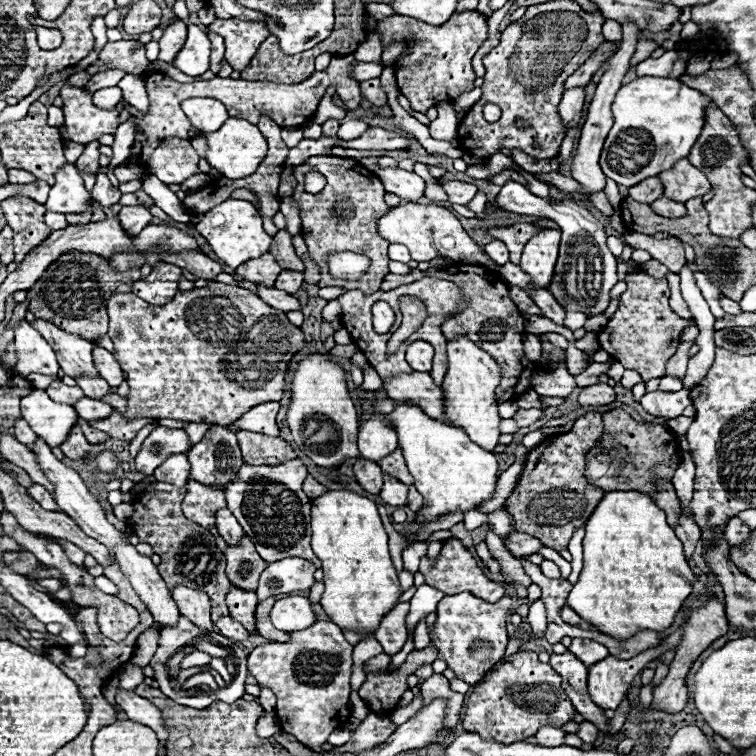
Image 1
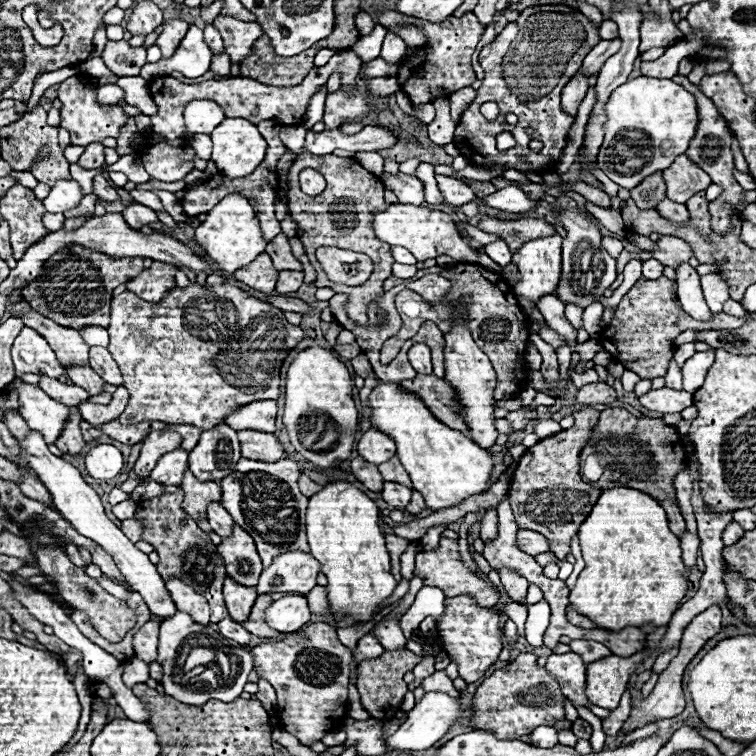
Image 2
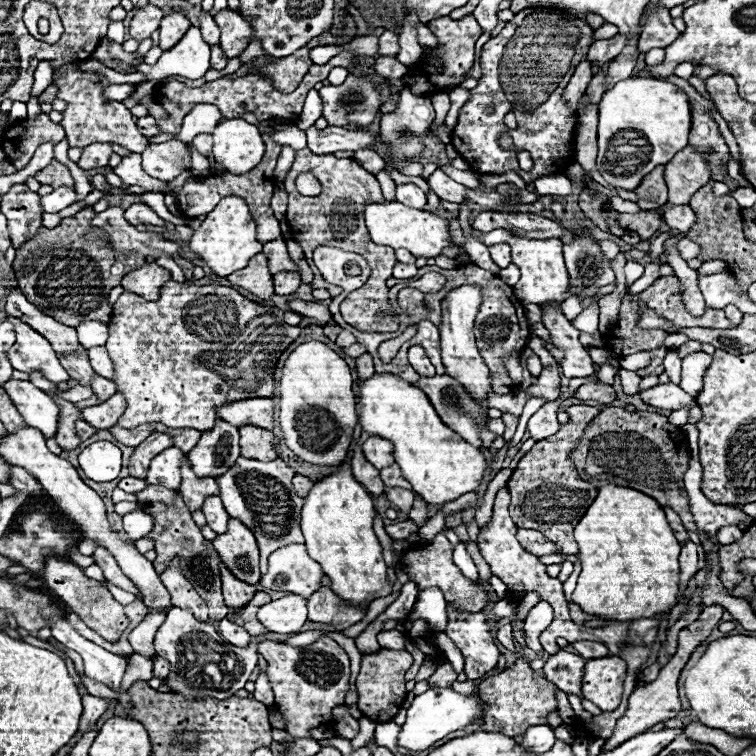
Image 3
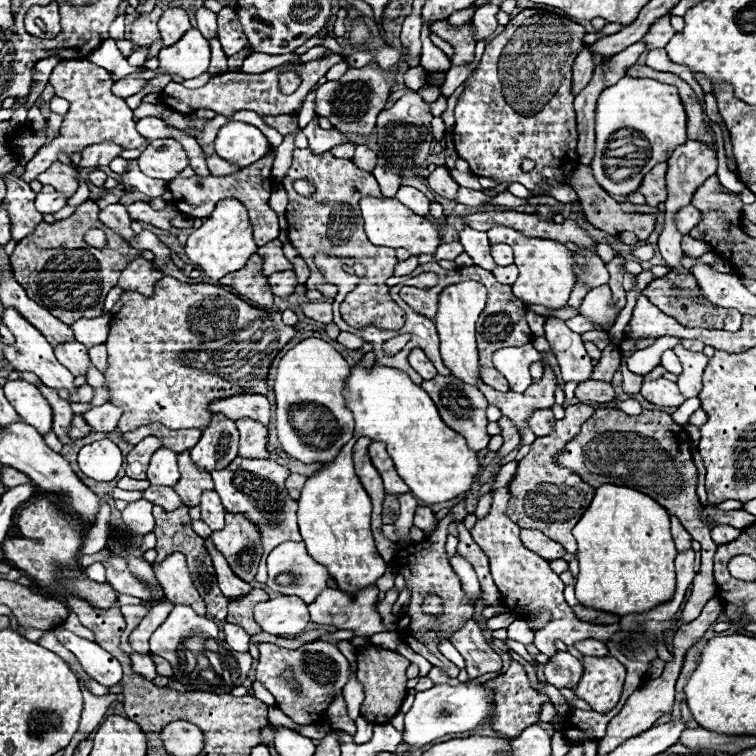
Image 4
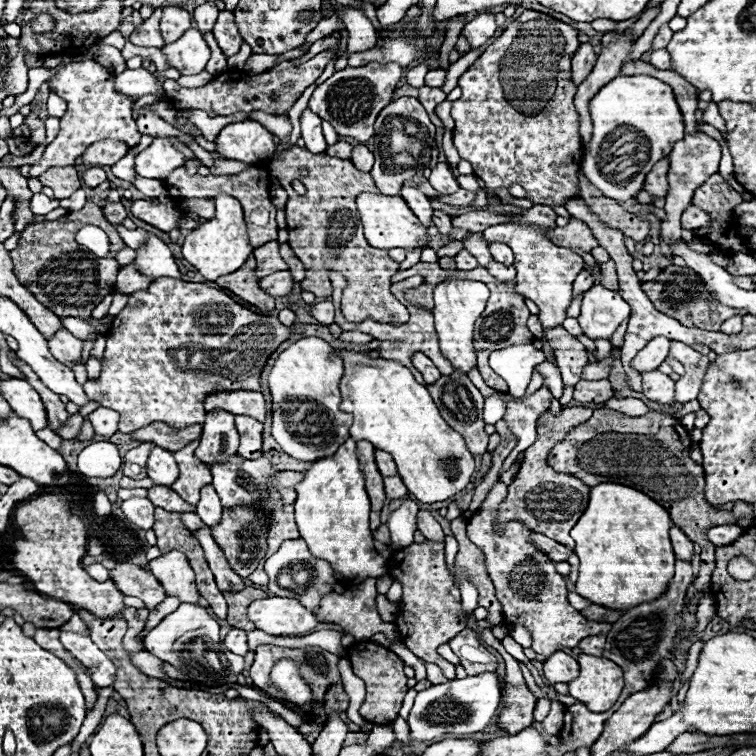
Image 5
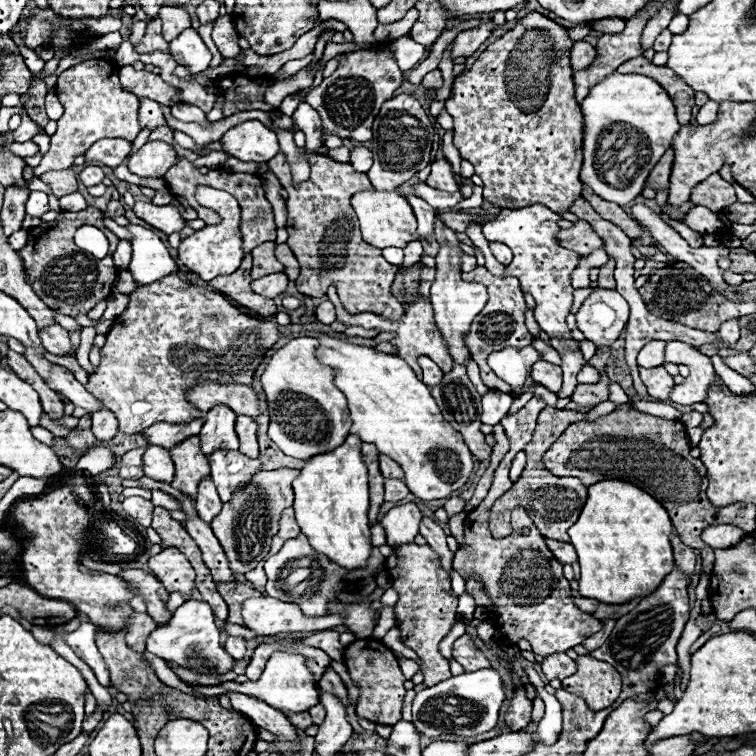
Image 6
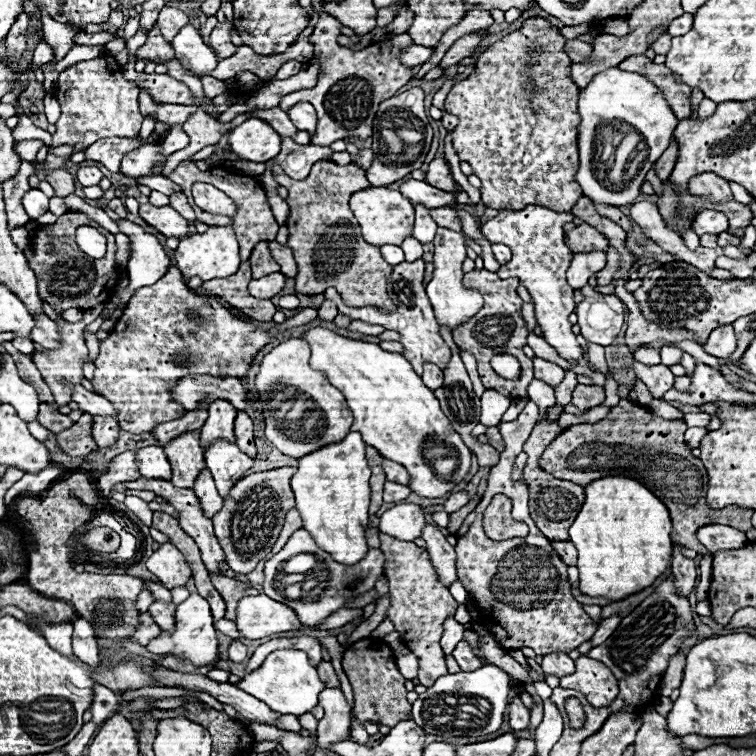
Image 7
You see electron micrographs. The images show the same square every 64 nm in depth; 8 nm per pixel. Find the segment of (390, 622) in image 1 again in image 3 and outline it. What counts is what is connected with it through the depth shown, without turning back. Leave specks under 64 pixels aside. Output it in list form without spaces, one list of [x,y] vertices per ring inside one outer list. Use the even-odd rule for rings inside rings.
[[[382,630],[382,632],[378,632],[376,640],[382,648],[388,648],[388,650],[402,650],[404,642],[406,642],[404,634],[398,630]]]

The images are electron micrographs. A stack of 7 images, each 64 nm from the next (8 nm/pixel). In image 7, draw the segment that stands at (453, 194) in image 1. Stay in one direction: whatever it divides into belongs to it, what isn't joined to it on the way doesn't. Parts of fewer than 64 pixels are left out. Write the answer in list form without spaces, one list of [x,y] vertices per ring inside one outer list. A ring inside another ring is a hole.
[[[434,158],[430,164],[428,164],[428,170],[426,170],[426,182],[444,190],[444,192],[452,192],[454,190],[454,180],[452,180],[452,174],[450,174],[450,168],[446,164],[446,160],[440,160],[440,158]]]

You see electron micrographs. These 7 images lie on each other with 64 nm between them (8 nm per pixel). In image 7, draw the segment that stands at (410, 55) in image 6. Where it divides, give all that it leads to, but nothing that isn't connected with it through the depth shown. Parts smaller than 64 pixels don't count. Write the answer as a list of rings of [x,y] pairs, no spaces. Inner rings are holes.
[[[412,44],[412,46],[402,54],[402,64],[408,64],[408,66],[420,66],[420,64],[428,62],[432,54],[434,54],[434,48],[426,48],[426,46]]]

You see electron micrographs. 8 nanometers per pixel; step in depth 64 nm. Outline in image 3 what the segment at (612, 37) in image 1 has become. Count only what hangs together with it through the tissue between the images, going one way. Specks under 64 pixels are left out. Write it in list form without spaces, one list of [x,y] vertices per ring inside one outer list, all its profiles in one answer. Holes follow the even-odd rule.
[[[605,22],[600,28],[594,30],[593,39],[608,39],[612,38],[616,34],[618,34],[618,28],[614,24]]]

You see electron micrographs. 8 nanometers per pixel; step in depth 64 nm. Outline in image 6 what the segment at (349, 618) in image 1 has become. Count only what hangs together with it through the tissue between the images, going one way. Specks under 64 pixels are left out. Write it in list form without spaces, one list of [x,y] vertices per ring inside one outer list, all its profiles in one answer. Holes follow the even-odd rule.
[[[350,434],[346,442],[332,452],[308,458],[300,476],[292,482],[296,492],[296,520],[312,548],[348,570],[362,568],[372,550],[368,526],[368,468],[362,462],[360,444],[362,440]],[[380,599],[377,600],[377,603],[371,603],[370,607],[380,612],[380,618],[377,626],[373,630],[372,636],[376,639],[382,639],[389,629],[396,626],[394,609],[393,607],[384,606],[380,602]]]

